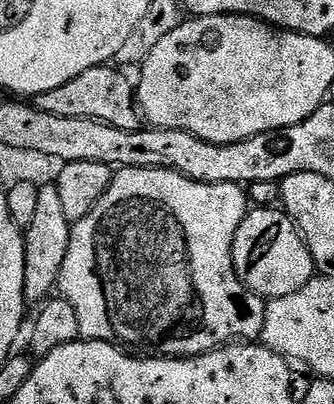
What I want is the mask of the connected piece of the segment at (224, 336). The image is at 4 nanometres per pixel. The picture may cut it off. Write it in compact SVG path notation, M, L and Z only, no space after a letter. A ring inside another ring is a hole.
M160 167L118 168L112 174L109 189L105 189L101 201L93 205L88 215L74 220L69 237L69 253L65 253L65 265L61 265L57 291L62 299L69 301L69 305L73 305L73 310L77 313L80 336L84 340L97 343L126 345L132 352L164 359L188 359L194 355L216 351L219 347L226 347L227 344L236 341L258 340L263 334L267 304L260 295L245 293L243 282L237 277L231 256L235 234L248 210L248 192L237 183L202 183L193 181L176 171Z

